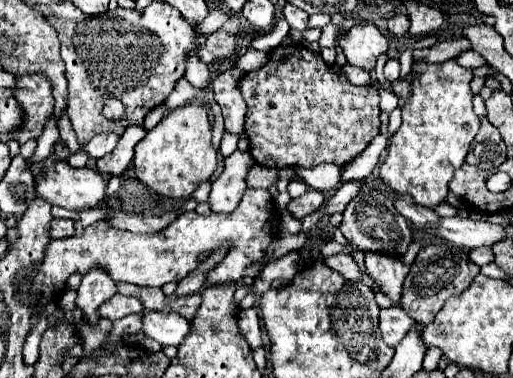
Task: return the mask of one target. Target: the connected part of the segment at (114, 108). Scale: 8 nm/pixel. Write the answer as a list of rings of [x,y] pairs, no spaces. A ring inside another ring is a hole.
[[[108,99],[106,105],[104,105],[104,117],[106,119],[112,119],[112,121],[124,121],[124,103],[122,101],[116,101],[116,99]]]

